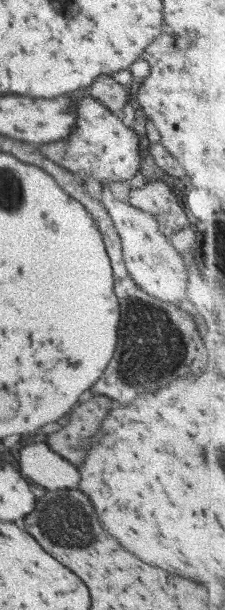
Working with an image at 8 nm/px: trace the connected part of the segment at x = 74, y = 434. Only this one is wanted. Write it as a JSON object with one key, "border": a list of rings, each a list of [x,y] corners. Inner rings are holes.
{"border":[[[98,395],[98,405],[96,399],[74,405],[74,409],[68,413],[68,423],[64,423],[58,431],[46,437],[48,447],[60,457],[78,465],[86,455],[88,445],[92,443],[92,437],[100,425],[100,419],[104,419],[108,409],[110,409],[110,399],[100,395]]]}

